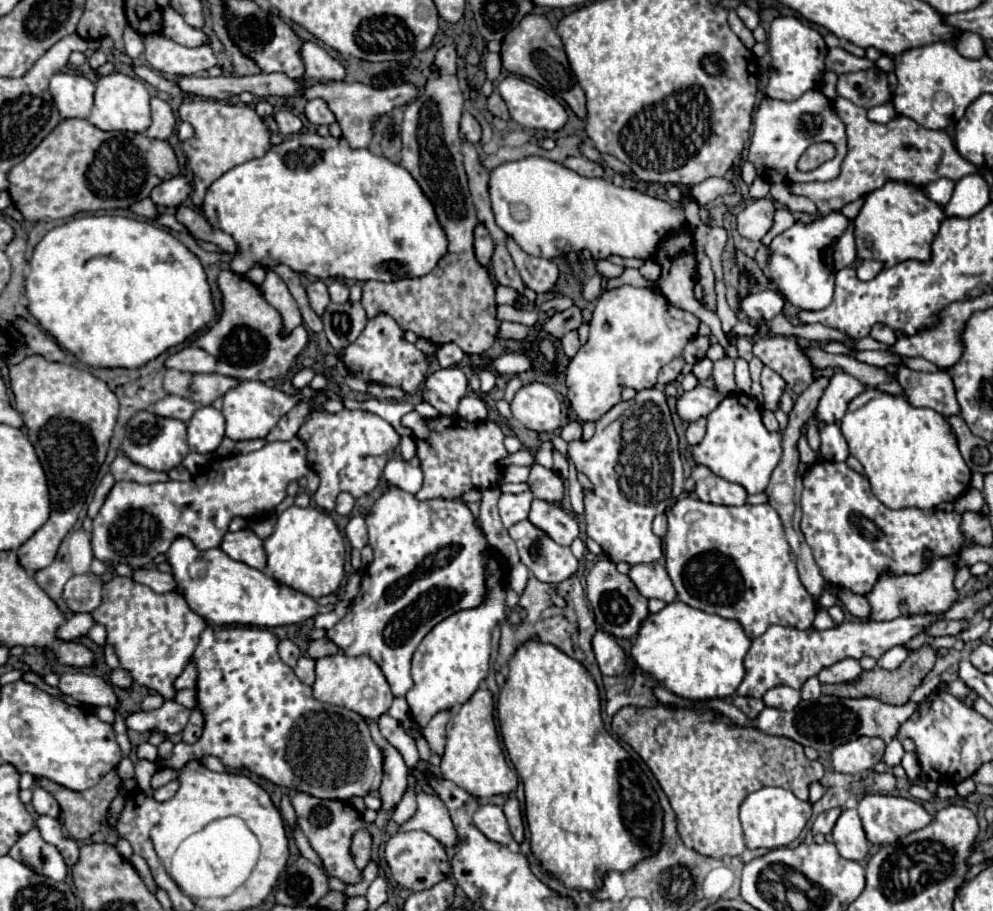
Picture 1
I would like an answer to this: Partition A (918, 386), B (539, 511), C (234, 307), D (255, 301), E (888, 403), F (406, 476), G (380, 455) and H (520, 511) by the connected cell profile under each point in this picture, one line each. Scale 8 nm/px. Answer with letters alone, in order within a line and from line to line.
A
B
C D
E
F
G
H

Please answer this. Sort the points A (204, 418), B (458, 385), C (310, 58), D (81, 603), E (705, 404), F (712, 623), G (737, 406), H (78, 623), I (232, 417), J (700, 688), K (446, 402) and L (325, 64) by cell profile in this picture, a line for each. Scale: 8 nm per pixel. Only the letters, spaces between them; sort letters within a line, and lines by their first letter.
A
B K
C L
D
E
F J
G
H
I

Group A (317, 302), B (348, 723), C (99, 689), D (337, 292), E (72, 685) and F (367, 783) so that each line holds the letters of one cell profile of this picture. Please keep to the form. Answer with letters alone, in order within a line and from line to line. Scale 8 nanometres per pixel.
A
B F
C E
D

